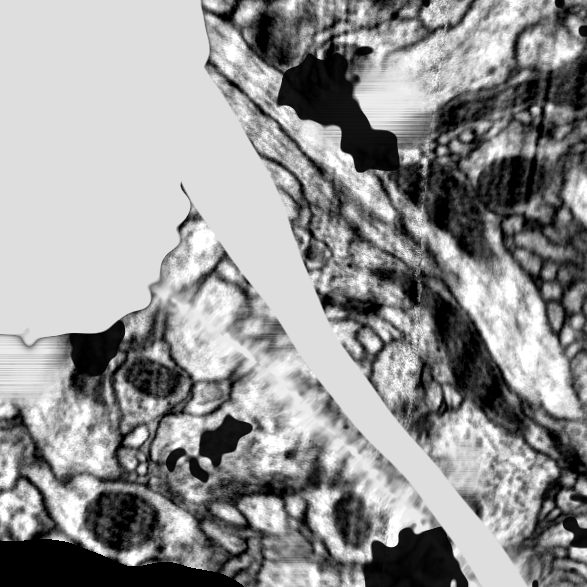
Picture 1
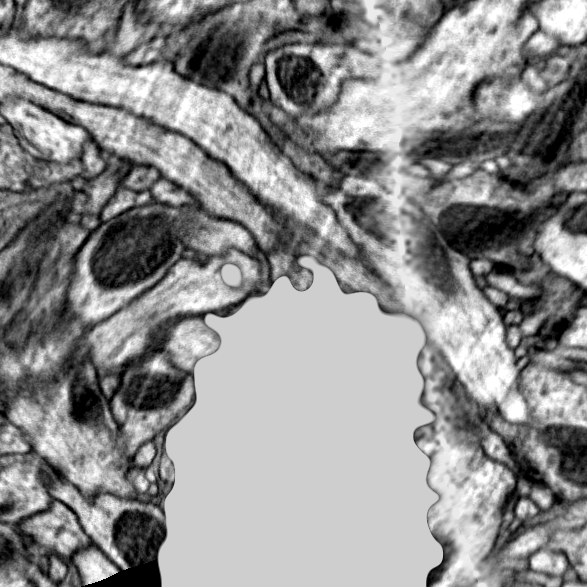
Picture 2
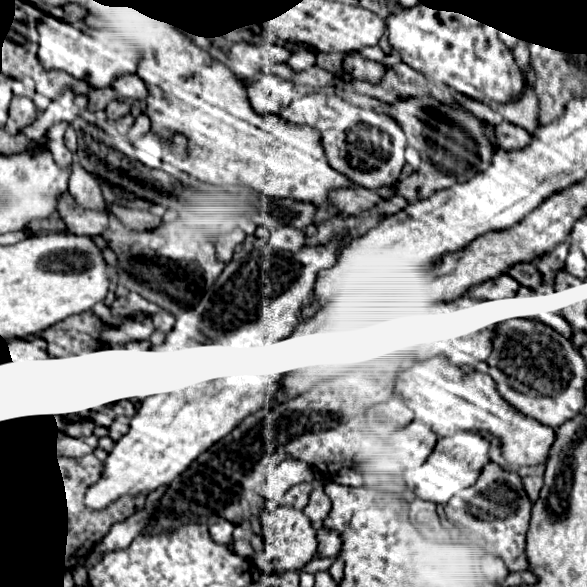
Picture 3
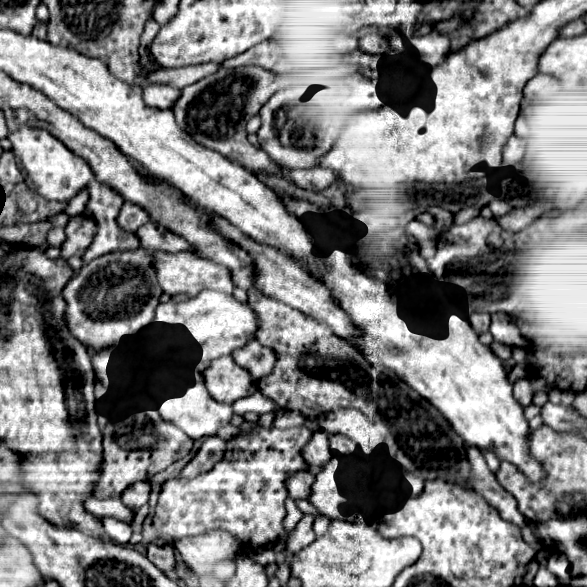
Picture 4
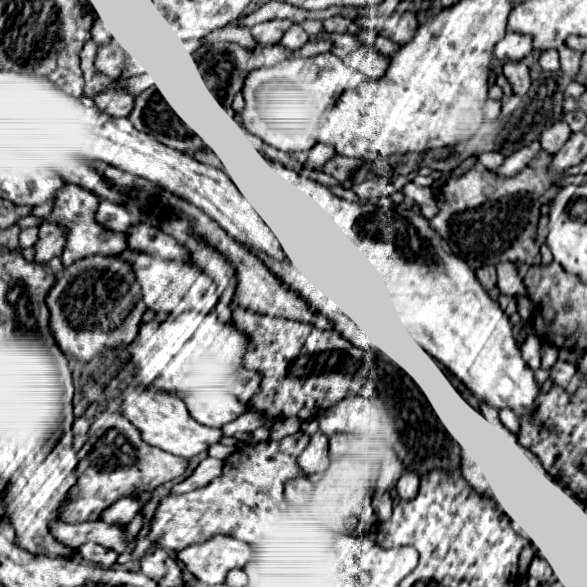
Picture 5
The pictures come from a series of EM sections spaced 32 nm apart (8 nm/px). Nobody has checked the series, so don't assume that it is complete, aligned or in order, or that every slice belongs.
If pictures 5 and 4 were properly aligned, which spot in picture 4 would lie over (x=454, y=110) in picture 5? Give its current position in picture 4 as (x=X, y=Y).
(x=476, y=147)

